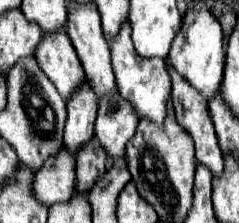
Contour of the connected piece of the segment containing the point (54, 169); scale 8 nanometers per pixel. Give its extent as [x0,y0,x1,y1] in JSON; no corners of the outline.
[34,146,76,206]

